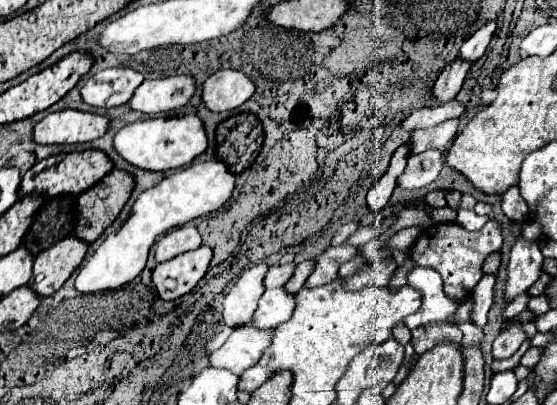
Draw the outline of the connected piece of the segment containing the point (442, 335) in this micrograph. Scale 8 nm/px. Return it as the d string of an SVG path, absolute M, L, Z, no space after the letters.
M430 323L424 327L418 327L416 331L412 331L412 345L416 349L418 355L422 355L424 351L432 349L434 345L438 345L440 341L462 341L462 331L458 327L450 327L446 323Z

